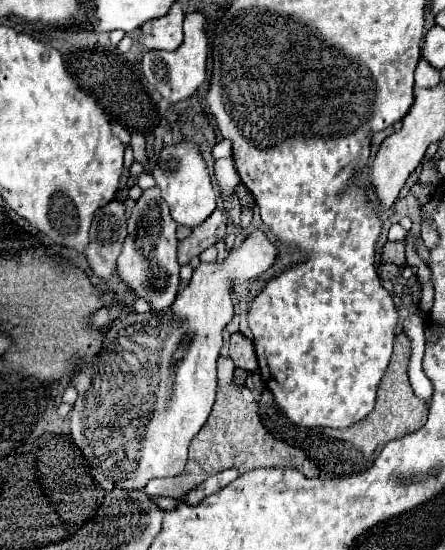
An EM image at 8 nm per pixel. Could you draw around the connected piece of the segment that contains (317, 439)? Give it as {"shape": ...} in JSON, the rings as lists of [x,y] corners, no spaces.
{"shape":[[[400,333],[394,339],[392,359],[390,359],[388,369],[378,385],[374,411],[370,415],[366,415],[366,419],[362,419],[360,423],[354,423],[352,427],[346,427],[346,429],[304,429],[304,427],[292,425],[286,419],[286,415],[276,407],[276,403],[272,410],[268,409],[268,412],[266,409],[264,410],[265,414],[268,413],[268,420],[262,420],[262,423],[274,437],[286,441],[288,445],[302,447],[302,451],[306,451],[310,461],[316,463],[322,477],[348,477],[354,473],[362,473],[374,463],[376,455],[382,451],[382,447],[388,441],[410,435],[426,423],[428,407],[422,399],[418,399],[414,395],[410,381],[408,381],[408,373],[406,373],[408,357],[410,357],[410,341],[404,333]]]}

